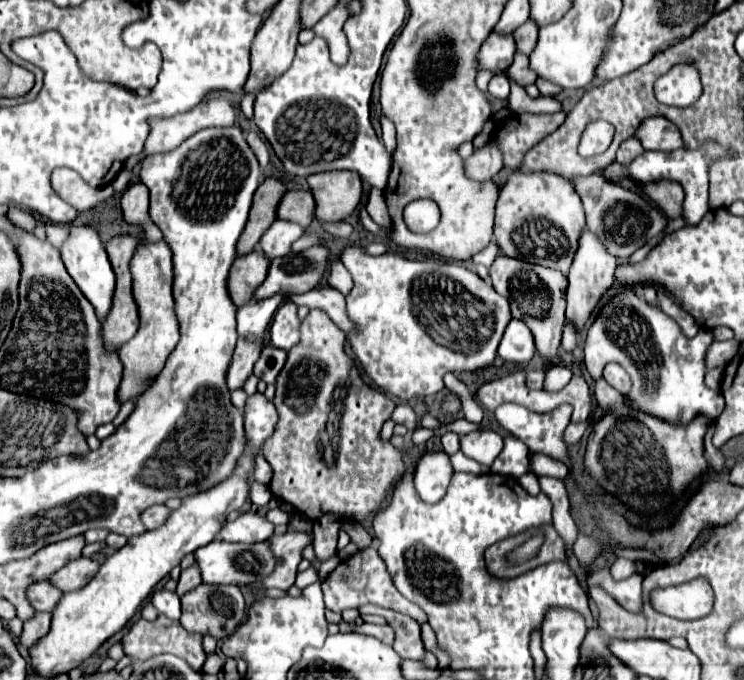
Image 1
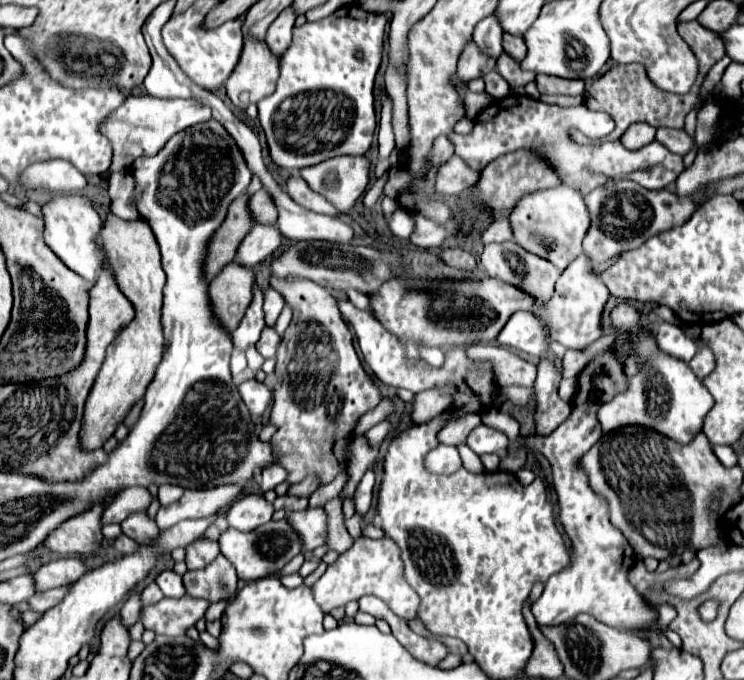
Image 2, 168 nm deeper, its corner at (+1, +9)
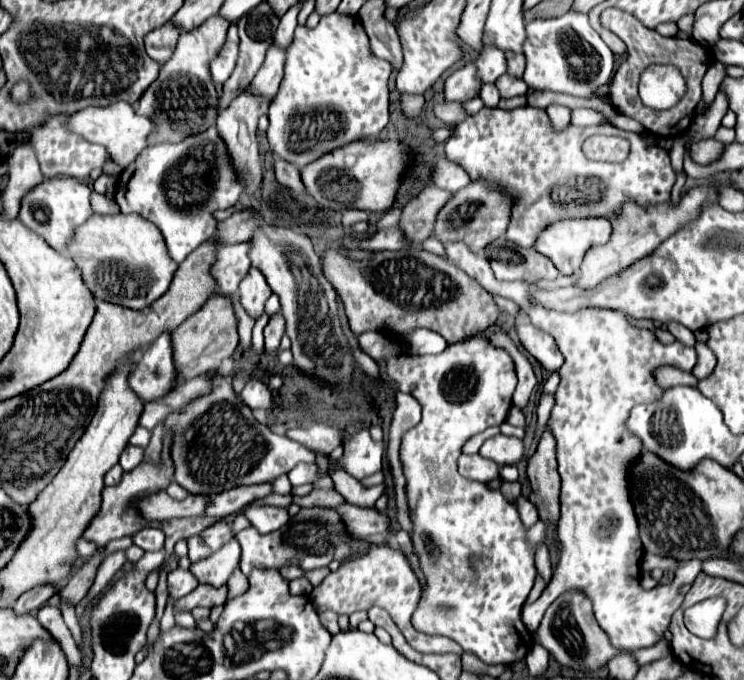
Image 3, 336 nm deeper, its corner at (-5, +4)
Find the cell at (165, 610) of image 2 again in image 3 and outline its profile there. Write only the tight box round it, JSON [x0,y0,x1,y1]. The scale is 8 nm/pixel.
[175,585,227,611]

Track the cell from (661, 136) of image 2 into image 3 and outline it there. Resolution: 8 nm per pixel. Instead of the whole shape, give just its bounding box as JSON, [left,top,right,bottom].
[691,139,725,165]

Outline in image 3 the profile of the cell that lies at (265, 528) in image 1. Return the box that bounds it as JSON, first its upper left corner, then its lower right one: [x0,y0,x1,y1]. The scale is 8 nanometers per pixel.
[245,505,289,533]

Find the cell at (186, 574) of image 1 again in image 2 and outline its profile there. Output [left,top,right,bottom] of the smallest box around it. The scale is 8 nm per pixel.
[185,538,219,570]

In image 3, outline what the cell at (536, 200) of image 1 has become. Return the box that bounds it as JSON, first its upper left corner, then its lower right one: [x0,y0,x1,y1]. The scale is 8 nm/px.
[535,219,611,275]

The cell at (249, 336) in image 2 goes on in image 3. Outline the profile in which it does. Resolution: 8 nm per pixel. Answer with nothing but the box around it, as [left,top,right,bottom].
[239,267,271,319]

